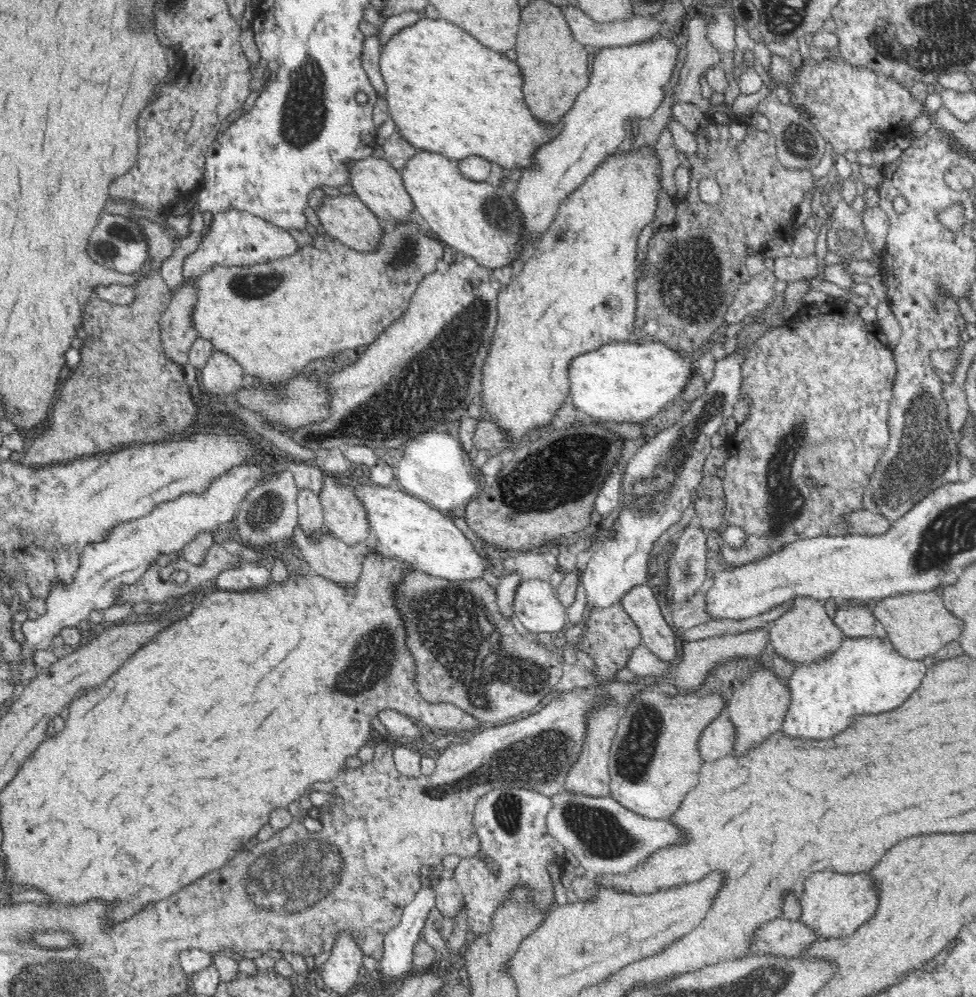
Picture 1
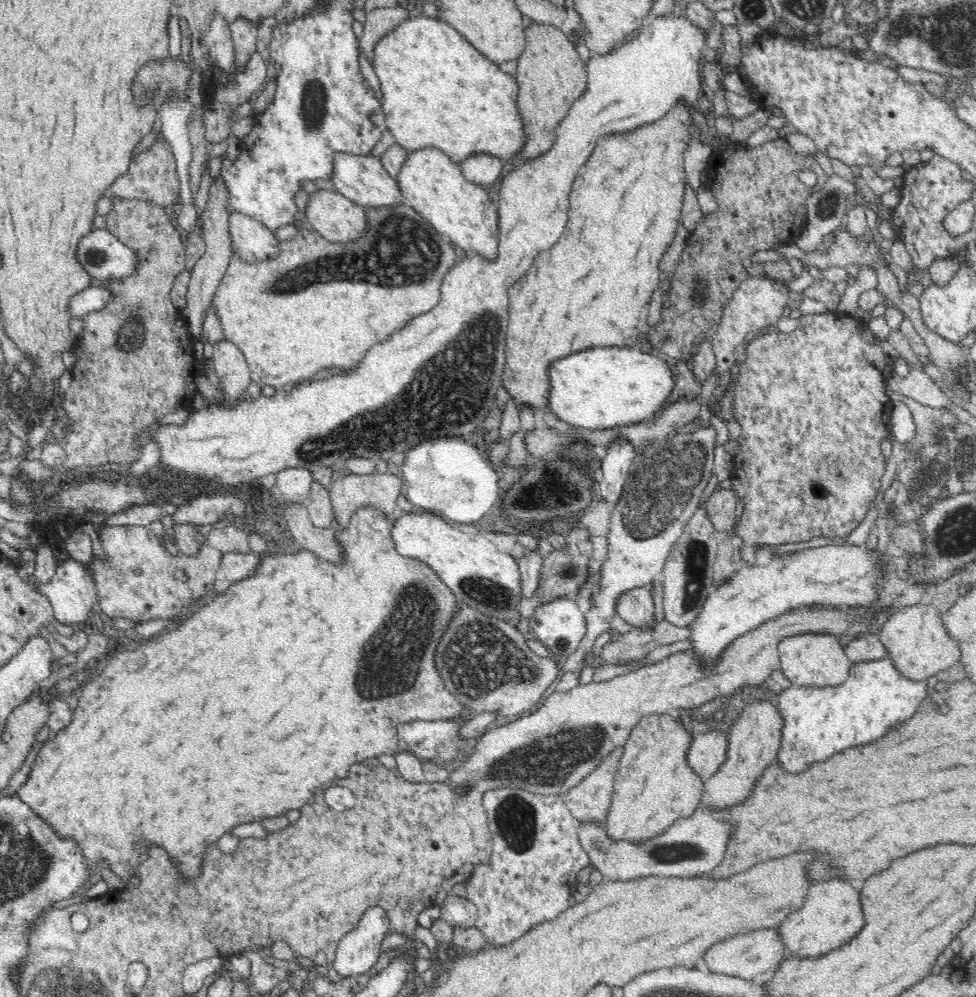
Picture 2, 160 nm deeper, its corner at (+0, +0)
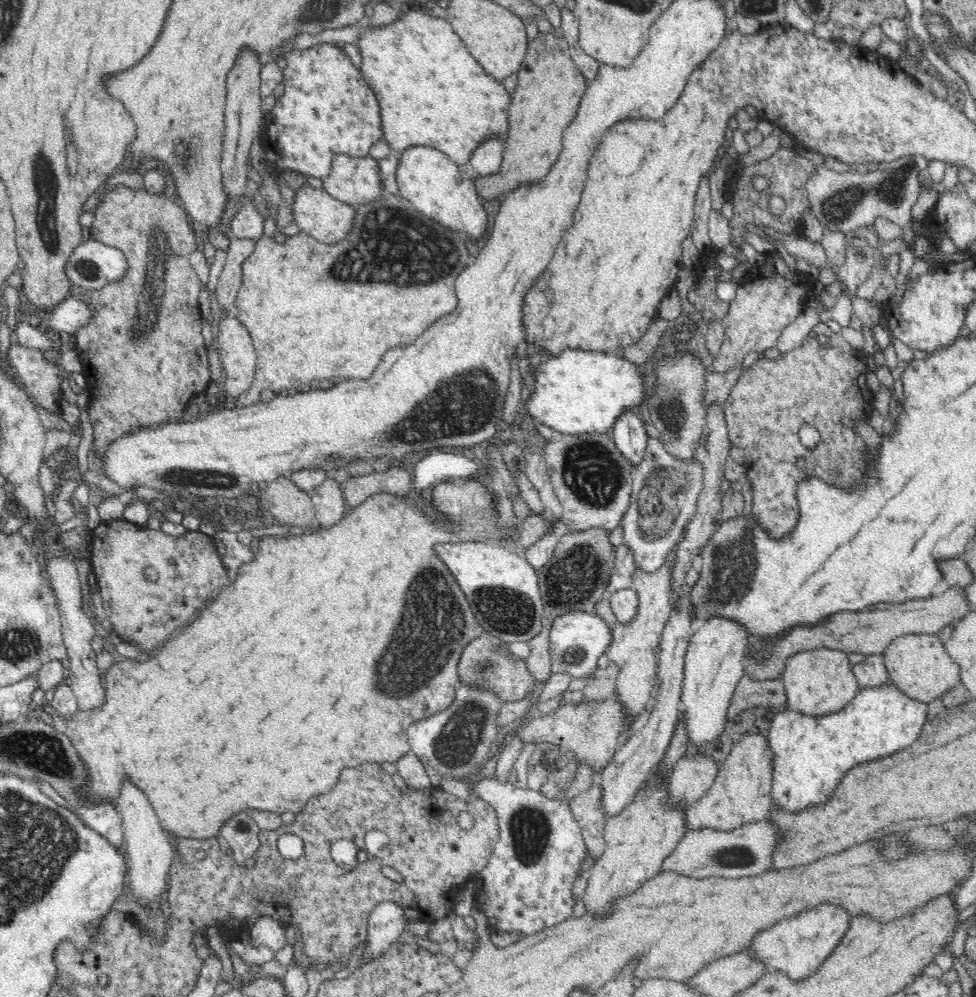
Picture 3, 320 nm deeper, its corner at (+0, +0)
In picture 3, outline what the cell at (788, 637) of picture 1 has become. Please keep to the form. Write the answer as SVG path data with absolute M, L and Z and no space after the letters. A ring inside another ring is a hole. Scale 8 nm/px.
M820 647L792 654L781 673L787 696L784 706L808 716L826 716L842 710L856 696L859 688L856 677L852 674L852 666L847 653L841 650Z

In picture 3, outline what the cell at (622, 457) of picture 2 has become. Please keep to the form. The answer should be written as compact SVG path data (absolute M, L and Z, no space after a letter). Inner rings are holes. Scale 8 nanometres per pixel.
M624 411L610 429L610 435L622 457L629 458L633 466L637 467L643 460L649 439L644 429L644 414Z

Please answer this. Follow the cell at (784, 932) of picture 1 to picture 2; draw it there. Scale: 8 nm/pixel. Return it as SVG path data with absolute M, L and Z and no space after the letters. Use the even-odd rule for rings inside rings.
M760 928L760 930L752 930L732 935L725 942L712 946L704 960L708 964L708 968L714 973L730 974L744 981L751 981L757 976L765 976L773 973L779 964L788 956L786 947L782 945L780 936L775 928Z

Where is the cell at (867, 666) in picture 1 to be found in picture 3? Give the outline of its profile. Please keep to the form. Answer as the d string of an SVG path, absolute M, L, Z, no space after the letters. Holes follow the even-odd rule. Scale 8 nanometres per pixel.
M891 680L884 682L886 686L876 686L870 690L860 690L842 710L836 710L826 716L802 716L795 710L789 710L782 706L777 712L771 714L771 726L767 736L769 749L774 756L772 760L772 802L780 806L786 812L800 812L810 806L820 806L828 802L828 798L834 796L836 786L840 784L842 776L852 770L854 766L862 762L874 762L878 758L896 754L904 748L908 748L922 732L922 726L926 722L926 706L922 702L906 698L900 690L894 688Z

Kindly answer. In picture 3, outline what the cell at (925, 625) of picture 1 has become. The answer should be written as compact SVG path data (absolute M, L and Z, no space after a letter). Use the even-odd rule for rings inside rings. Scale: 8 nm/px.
M902 634L892 640L883 657L889 674L888 679L908 698L916 698L926 704L938 700L942 692L952 690L960 682L956 662L946 654L945 645L936 634Z

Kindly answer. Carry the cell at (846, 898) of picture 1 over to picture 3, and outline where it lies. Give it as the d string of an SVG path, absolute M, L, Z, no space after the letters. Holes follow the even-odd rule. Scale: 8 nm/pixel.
M821 901L814 908L785 918L761 930L748 947L750 955L765 964L766 972L778 971L792 980L804 980L812 976L843 940L849 929L851 917L835 902Z

